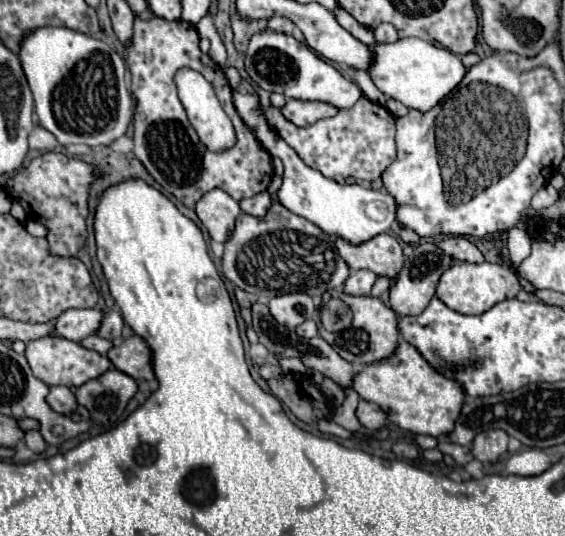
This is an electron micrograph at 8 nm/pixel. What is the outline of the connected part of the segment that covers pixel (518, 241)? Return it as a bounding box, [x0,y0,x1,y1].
[506,227,530,267]

